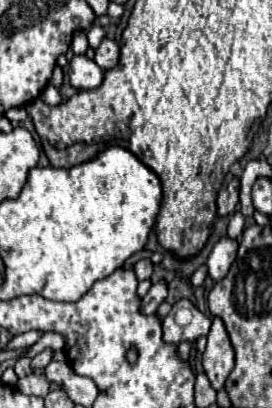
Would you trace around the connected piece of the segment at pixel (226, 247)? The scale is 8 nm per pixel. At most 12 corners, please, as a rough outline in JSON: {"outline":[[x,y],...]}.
{"outline":[[220,238],[208,262],[214,282],[228,274],[236,258],[238,242]]}

